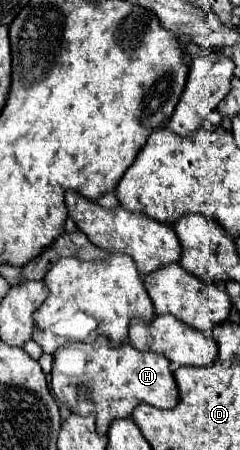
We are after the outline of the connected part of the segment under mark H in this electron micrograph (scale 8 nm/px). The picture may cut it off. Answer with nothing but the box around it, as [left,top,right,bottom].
[52,336,178,434]

